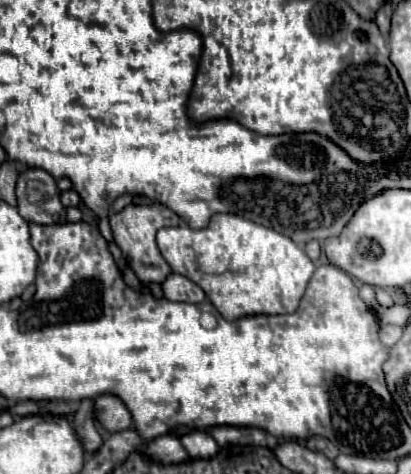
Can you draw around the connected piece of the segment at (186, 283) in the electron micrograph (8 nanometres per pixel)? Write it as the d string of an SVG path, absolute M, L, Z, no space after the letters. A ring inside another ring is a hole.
M170 274L162 284L162 290L164 290L164 298L170 302L200 304L206 300L204 290L198 284L194 284L190 278L180 274Z

